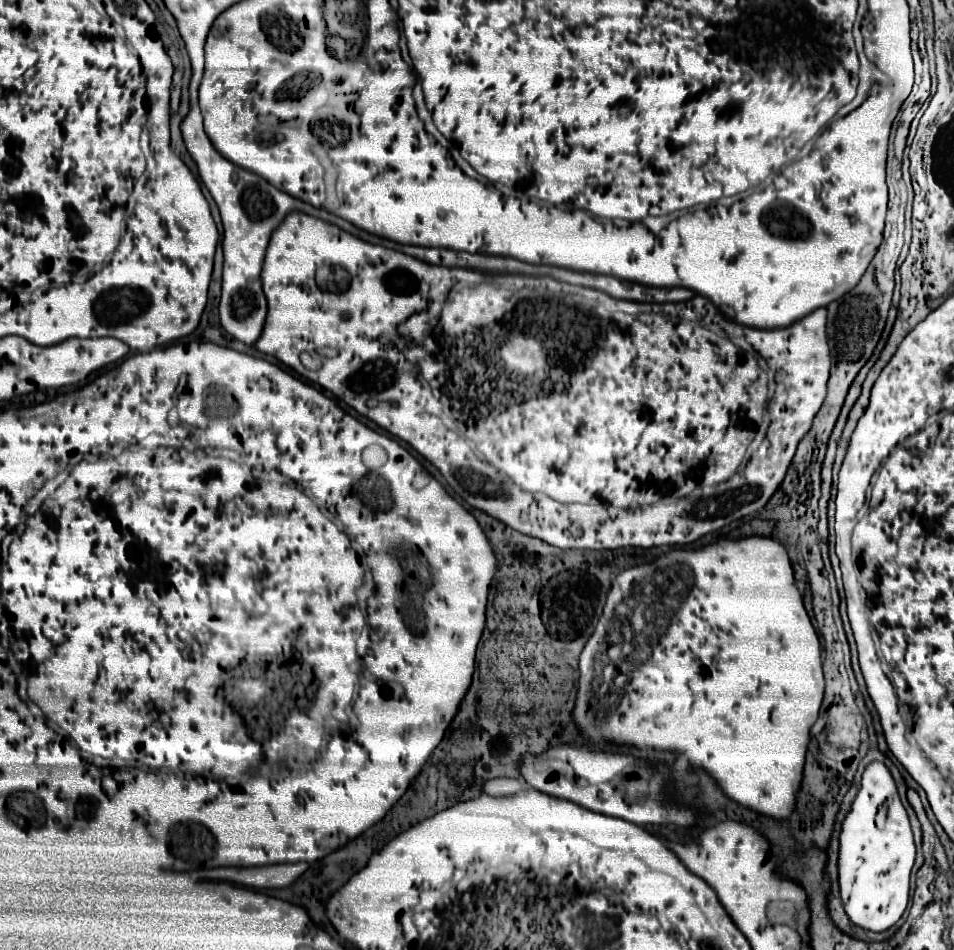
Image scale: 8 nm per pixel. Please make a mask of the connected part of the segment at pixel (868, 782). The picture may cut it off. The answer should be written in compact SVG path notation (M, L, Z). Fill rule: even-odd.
M883 762L867 764L863 786L851 812L843 820L839 844L841 900L851 922L873 932L891 928L909 902L909 876L915 862L915 844L897 786Z

